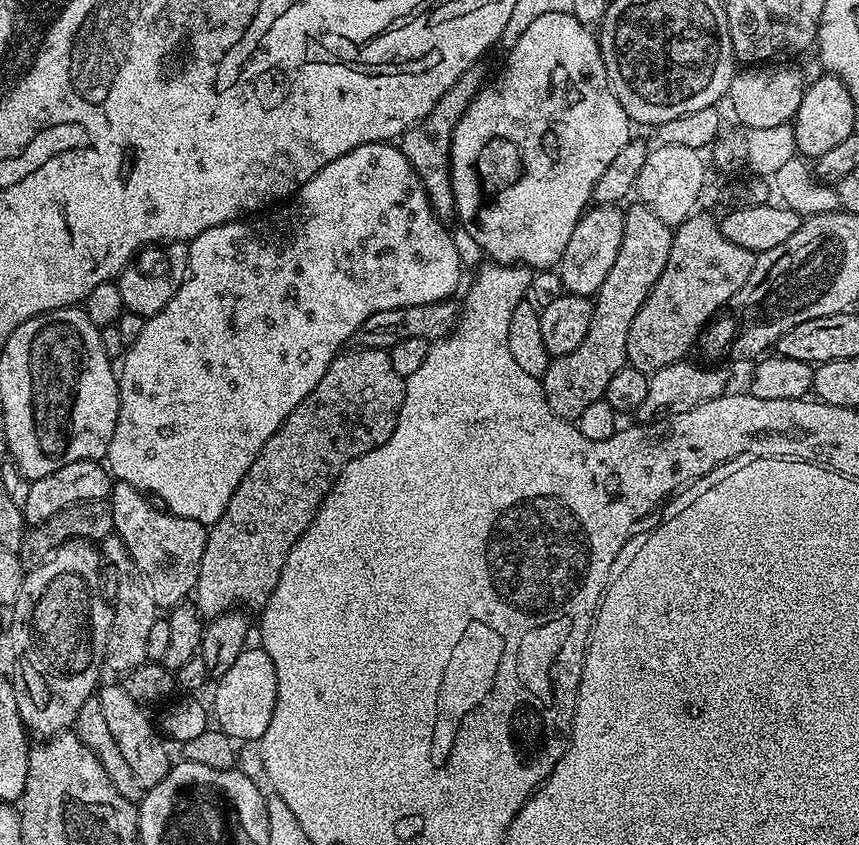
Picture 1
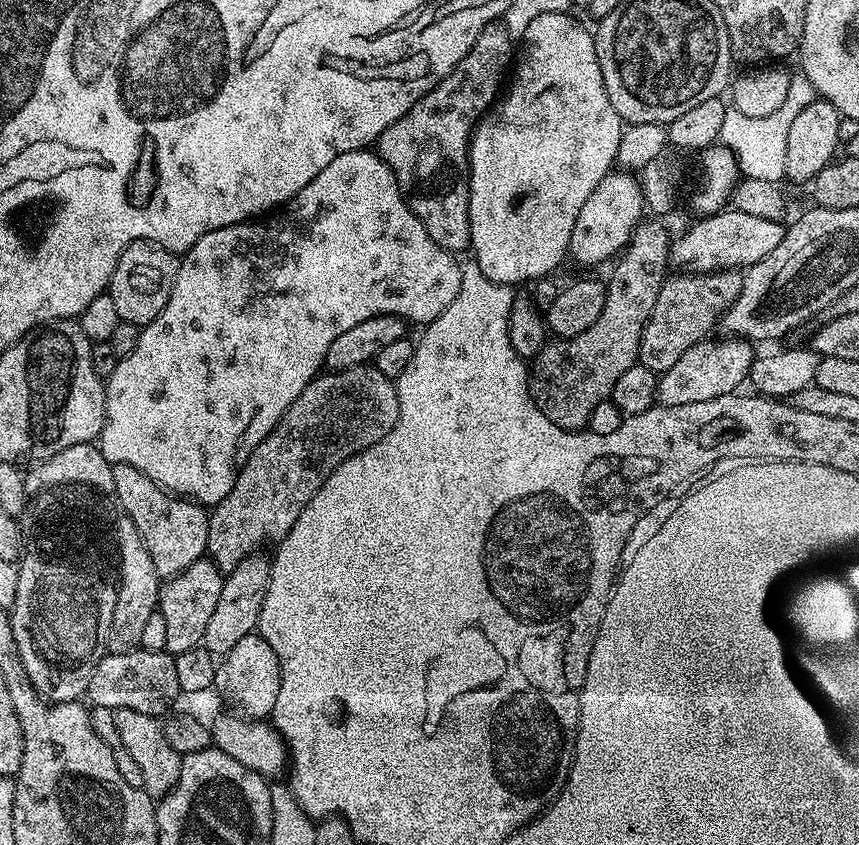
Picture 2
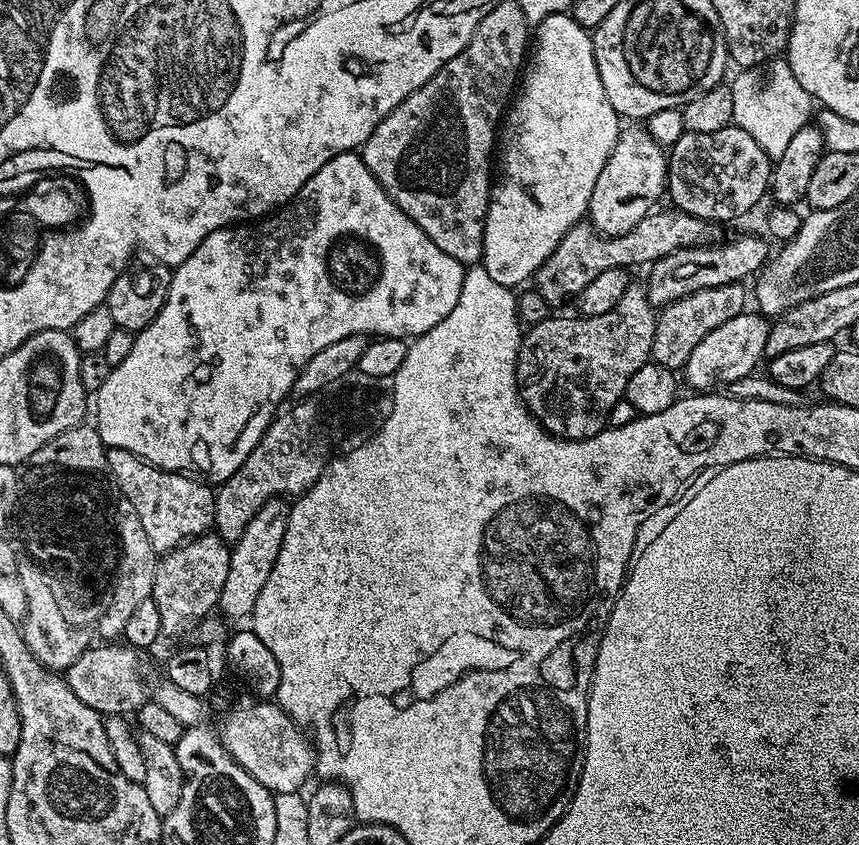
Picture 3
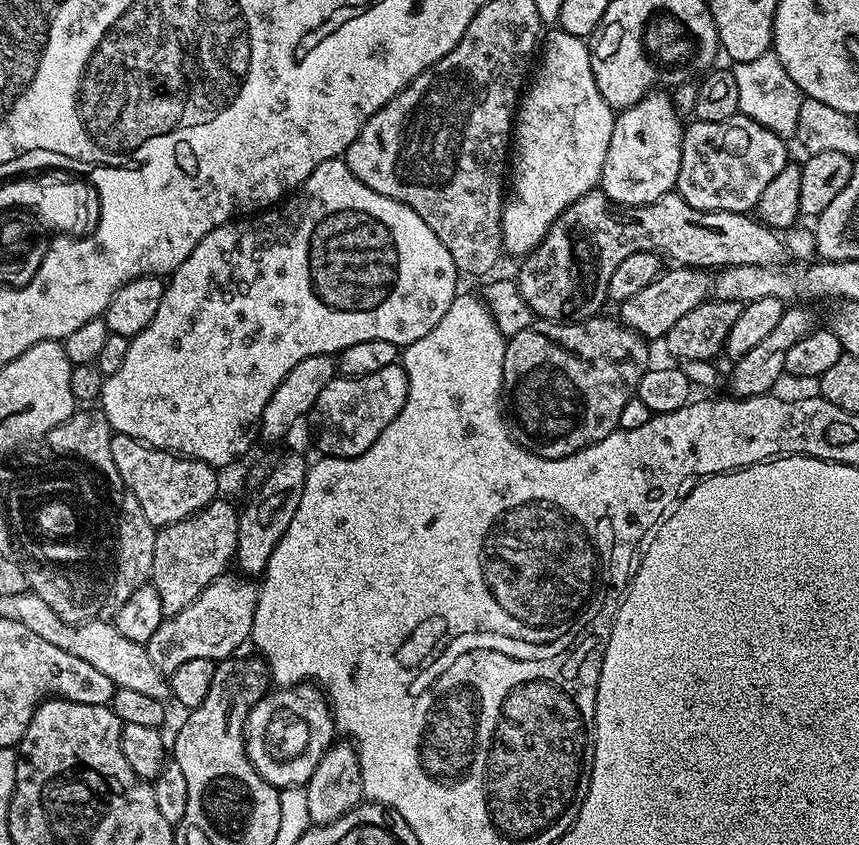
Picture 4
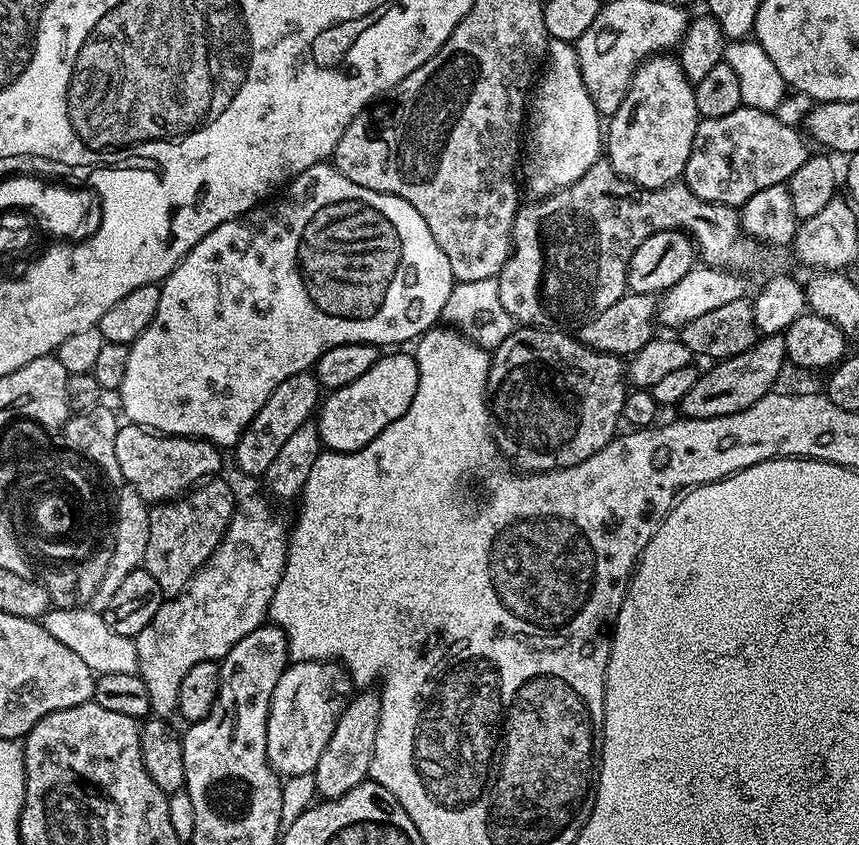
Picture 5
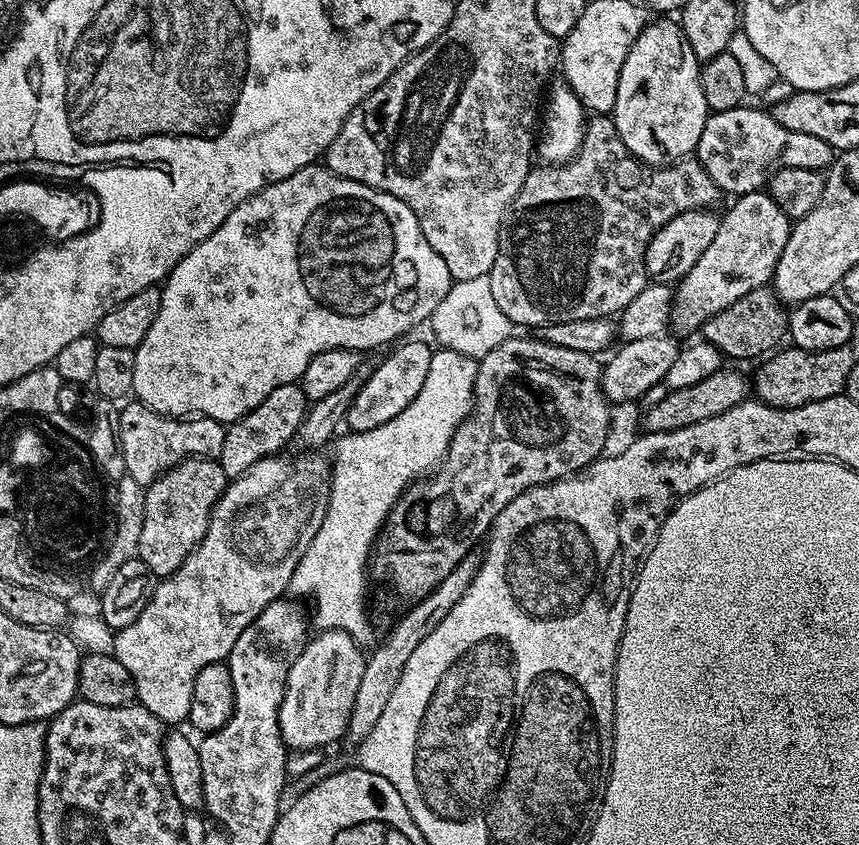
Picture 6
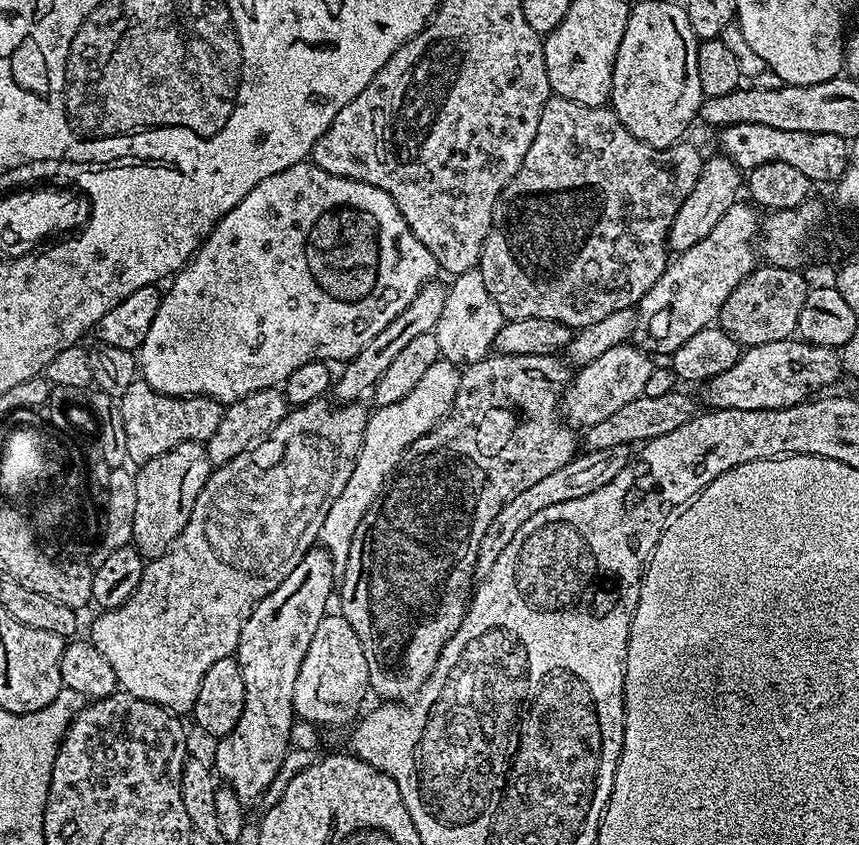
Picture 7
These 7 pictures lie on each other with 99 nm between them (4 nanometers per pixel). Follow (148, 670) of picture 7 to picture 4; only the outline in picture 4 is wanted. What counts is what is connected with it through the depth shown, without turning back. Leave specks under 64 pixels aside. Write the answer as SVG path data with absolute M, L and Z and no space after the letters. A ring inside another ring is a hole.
M243 575L219 576L186 606L186 610L167 617L158 630L154 630L154 638L146 645L150 662L154 662L158 670L170 674L178 670L182 662L190 662L193 658L210 658L217 662L229 659L237 651L235 648L251 637L257 591L257 585Z

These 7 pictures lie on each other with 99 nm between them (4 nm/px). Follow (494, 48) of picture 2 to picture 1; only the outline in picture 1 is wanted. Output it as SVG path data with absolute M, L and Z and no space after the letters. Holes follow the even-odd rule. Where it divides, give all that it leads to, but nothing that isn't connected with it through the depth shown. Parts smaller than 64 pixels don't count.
M479 67L468 68L466 74L462 74L462 78L458 78L458 82L454 82L454 86L450 86L450 90L442 94L442 98L438 98L438 106L434 106L434 110L430 110L430 114L426 114L426 118L419 124L407 128L398 140L400 152L406 154L410 166L414 166L418 178L428 191L428 201L431 202L436 215L441 218L451 217L456 210L452 189L452 163L448 155L454 126L458 126L458 118L462 118L466 106L470 106L471 100L478 95L485 83L486 76L480 71Z

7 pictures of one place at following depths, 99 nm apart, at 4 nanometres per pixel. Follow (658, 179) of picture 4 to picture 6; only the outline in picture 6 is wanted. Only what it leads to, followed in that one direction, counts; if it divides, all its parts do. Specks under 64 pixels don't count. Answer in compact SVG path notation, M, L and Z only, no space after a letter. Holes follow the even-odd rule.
M672 18L645 23L634 46L630 46L618 74L618 94L610 115L626 150L641 164L668 166L695 153L702 126L710 115L702 95L701 67L686 34Z

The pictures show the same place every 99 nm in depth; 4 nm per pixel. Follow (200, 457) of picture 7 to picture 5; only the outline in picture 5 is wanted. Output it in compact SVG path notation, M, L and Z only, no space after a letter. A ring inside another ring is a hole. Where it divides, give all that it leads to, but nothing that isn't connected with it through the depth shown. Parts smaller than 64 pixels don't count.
M209 478L184 493L163 504L153 504L150 507L150 542L146 542L146 554L142 567L158 582L161 592L175 594L183 592L188 587L196 573L204 567L214 550L222 542L228 532L232 515L238 507L238 496L232 493L232 488L221 478Z

